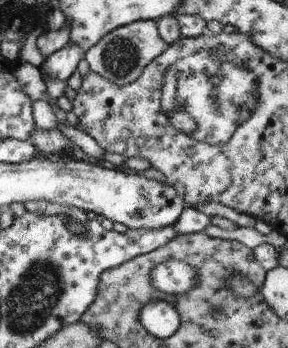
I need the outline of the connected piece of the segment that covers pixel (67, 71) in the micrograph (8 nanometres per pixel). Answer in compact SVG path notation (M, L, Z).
M69 41L62 49L46 57L41 65L41 69L46 75L54 79L68 79L76 67L79 67L80 59L85 55L80 45Z

